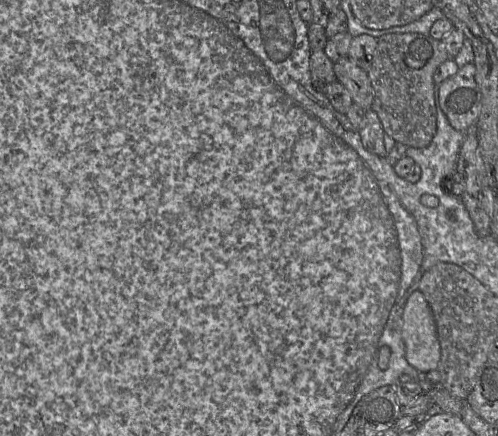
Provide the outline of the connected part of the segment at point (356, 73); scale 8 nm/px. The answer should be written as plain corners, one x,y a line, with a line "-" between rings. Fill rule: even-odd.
349,57
334,63
336,78
349,91
353,102
369,110
373,103
373,88
368,73

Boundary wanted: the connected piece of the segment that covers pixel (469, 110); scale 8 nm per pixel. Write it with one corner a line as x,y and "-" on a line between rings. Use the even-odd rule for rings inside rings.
469,63
437,85
440,108
451,126
463,133
476,124
481,110
481,91
475,73
474,63

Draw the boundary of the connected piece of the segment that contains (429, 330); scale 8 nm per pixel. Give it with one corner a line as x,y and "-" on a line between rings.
420,290
414,291
404,306
402,337
406,360
416,370
427,373
438,369
440,344
429,303

